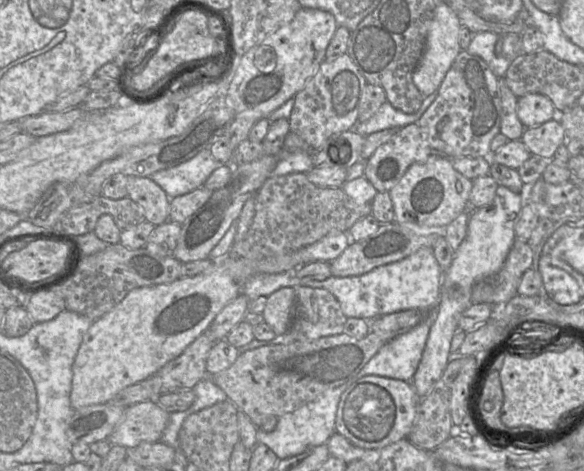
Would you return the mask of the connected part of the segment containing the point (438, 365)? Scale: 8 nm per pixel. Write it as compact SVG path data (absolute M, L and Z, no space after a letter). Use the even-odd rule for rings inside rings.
M498 186L490 205L475 210L469 217L467 235L455 250L449 269L442 273L442 292L434 311L425 348L411 384L418 400L425 397L442 376L451 359L451 340L458 330L460 314L471 305L473 286L501 270L516 240L515 224L524 205L521 194Z

